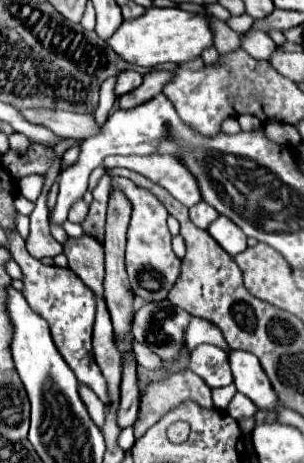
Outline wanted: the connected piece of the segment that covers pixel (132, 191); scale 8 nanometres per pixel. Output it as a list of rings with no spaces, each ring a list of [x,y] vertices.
[[[114,178],[114,182],[118,190],[122,190],[130,198],[134,208],[130,228],[128,228],[128,244],[126,244],[126,272],[130,276],[132,290],[148,302],[160,302],[168,296],[180,272],[180,260],[176,258],[170,246],[172,236],[166,226],[168,212],[160,200],[156,200],[148,190],[138,188],[128,178]]]

